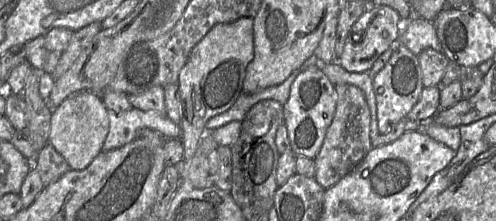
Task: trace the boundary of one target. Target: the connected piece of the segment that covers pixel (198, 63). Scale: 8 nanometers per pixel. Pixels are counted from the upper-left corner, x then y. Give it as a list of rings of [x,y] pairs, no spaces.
[[[241,17],[232,23],[217,24],[193,47],[178,74],[180,100],[180,141],[183,162],[194,156],[204,136],[205,123],[229,109],[242,92],[246,67],[254,57],[253,19]]]

